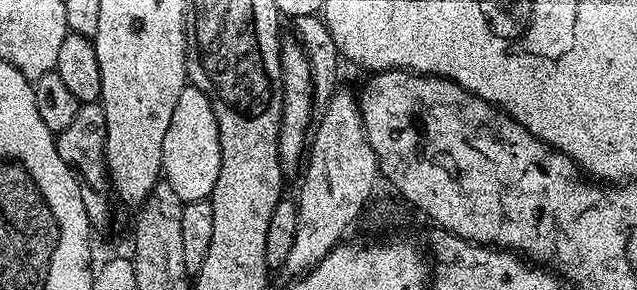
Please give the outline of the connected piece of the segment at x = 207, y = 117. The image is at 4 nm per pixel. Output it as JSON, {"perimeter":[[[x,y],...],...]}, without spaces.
{"perimeter":[[[186,84],[183,92],[179,92],[179,104],[175,104],[167,137],[163,140],[161,172],[164,181],[175,188],[175,196],[179,196],[181,202],[203,202],[213,193],[220,167],[219,124],[215,120],[211,100],[207,100],[199,88]]]}

